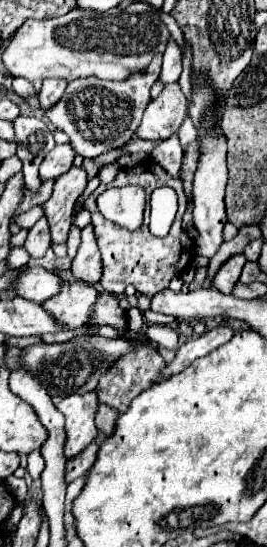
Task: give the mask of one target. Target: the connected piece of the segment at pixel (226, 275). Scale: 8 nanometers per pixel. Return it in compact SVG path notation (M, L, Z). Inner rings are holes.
M239 253L235 257L231 257L227 263L223 263L223 267L217 271L215 279L213 279L213 285L217 291L221 291L223 295L231 295L235 283L239 281L239 275L241 275L241 269L245 265L245 255Z

